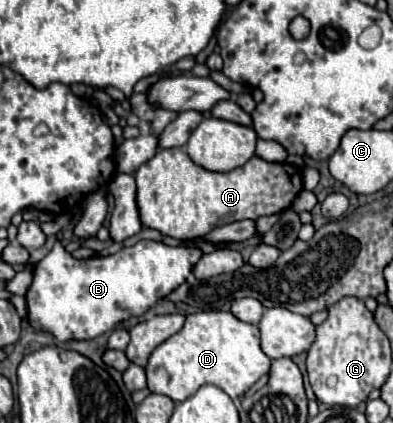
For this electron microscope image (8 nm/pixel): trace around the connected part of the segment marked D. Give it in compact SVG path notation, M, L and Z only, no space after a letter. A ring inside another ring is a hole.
M201 311L187 317L183 329L161 343L145 367L151 393L171 397L175 403L191 397L201 385L211 383L223 389L231 399L245 391L265 373L271 359L259 347L259 327L239 321L231 311Z

